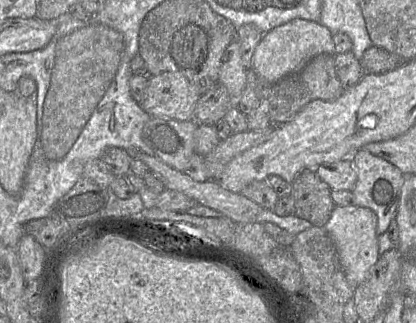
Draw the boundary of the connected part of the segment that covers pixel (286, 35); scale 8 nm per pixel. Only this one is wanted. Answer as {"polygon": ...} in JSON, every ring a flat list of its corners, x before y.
{"polygon":[[294,19,283,25,275,27,267,33,264,33,254,52,251,69,257,75,261,85,270,85,301,71,309,61,321,54,335,55,333,33,320,22]]}

